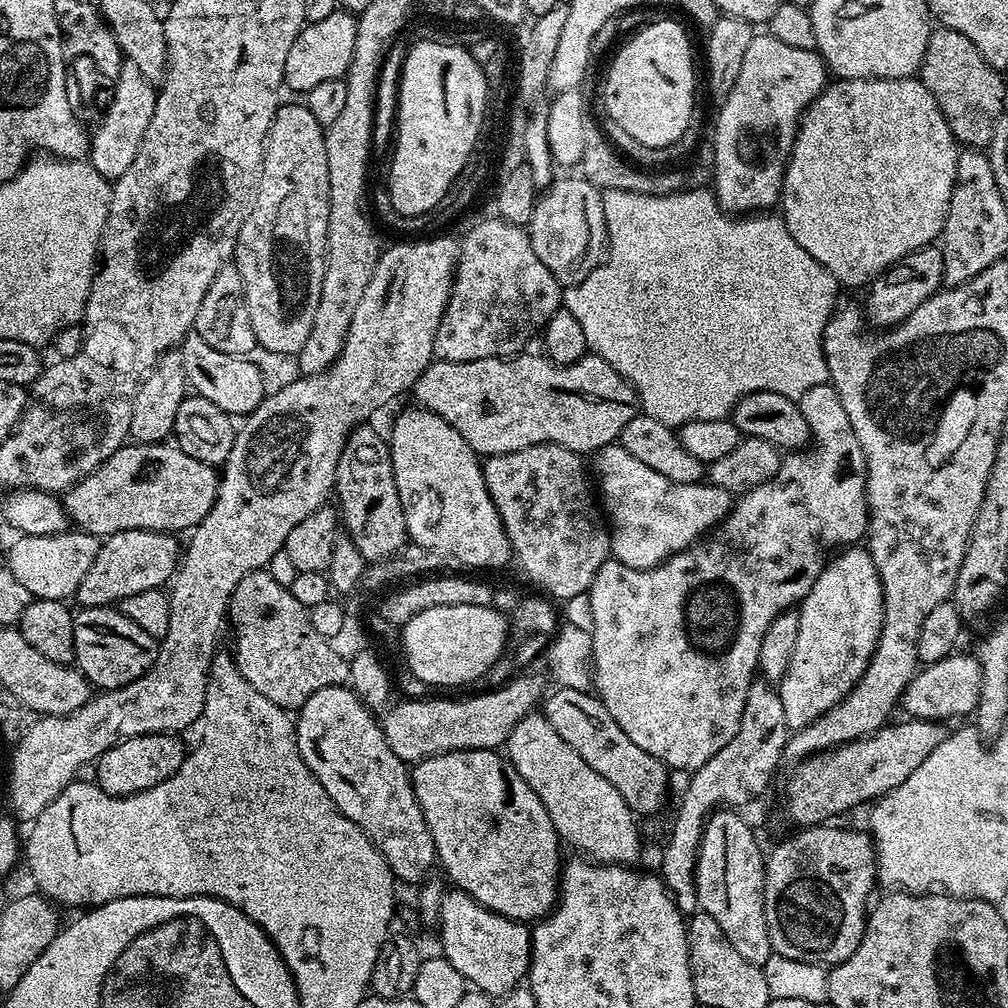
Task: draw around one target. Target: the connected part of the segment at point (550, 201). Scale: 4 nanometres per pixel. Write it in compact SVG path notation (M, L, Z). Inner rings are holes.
M583 178L554 179L539 193L526 231L528 241L534 246L534 254L542 258L542 266L554 274L561 286L580 284L606 256L608 227L601 189Z

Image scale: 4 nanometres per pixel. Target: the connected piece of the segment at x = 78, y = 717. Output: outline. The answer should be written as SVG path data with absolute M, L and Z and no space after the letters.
M297 379L288 382L285 388L280 388L276 393L265 395L261 404L247 415L243 421L244 425L239 425L236 434L236 446L230 450L228 459L222 465L222 477L220 479L220 490L216 496L216 502L210 514L206 514L206 518L202 518L202 522L191 529L188 540L188 548L183 549L182 559L178 564L178 571L170 584L169 610L170 622L166 629L166 634L159 641L156 649L156 657L150 666L150 670L146 670L144 676L139 676L134 682L130 682L121 688L110 688L101 691L100 696L85 699L84 705L77 709L76 712L68 712L64 716L45 716L41 715L34 722L34 726L30 726L30 730L26 730L26 734L20 740L15 741L12 752L12 769L8 772L8 796L12 799L11 811L14 813L15 819L20 822L31 822L42 814L42 810L46 810L46 806L50 806L50 802L54 802L54 798L58 798L58 794L62 794L62 790L67 784L76 780L76 771L83 764L90 764L100 759L100 756L116 743L118 738L126 736L145 736L146 734L158 734L166 732L169 734L181 734L199 716L205 715L204 703L206 702L206 686L208 685L208 673L212 670L212 659L217 656L218 648L216 648L216 635L220 632L220 623L225 623L226 613L228 610L228 601L232 599L232 591L236 588L236 583L240 581L247 572L255 572L263 569L270 562L270 558L274 558L274 554L278 554L284 547L286 542L286 534L290 534L290 530L294 530L294 526L298 522L302 522L302 518L306 518L306 514L314 514L314 510L325 507L324 500L333 491L338 477L336 475L336 466L340 457L342 447L342 437L345 435L344 420L340 420L340 416L344 416L344 412L332 412L332 400L328 400L328 396L324 396L324 392L328 392L328 384L321 383L317 380L316 392L300 392L300 384Z

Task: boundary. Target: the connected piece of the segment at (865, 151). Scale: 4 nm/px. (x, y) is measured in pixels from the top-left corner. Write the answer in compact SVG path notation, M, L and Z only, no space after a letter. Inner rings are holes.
M918 78L906 80L841 80L829 83L823 92L819 92L815 100L805 108L799 117L796 130L796 140L792 143L792 150L788 153L788 164L784 167L784 186L780 194L779 203L784 204L782 219L790 230L794 242L814 258L841 285L849 284L852 288L871 285L892 264L898 264L905 256L914 250L927 248L932 240L941 235L944 230L944 219L948 213L948 203L956 185L956 167L958 154L961 149L953 136L938 102L934 102L934 94L926 90L926 86Z

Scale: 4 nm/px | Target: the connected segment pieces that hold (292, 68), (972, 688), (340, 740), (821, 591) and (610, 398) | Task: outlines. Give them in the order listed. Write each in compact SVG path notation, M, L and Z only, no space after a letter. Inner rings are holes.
M337 10L330 14L330 18L322 18L322 22L305 23L298 38L294 38L294 46L290 46L290 54L286 58L284 78L287 87L306 94L321 82L341 79L347 73L354 54L357 21L351 11Z
M949 654L943 660L923 667L913 677L908 691L902 697L903 707L908 707L909 717L942 722L946 716L952 716L955 712L975 711L982 690L983 666L975 655L956 655Z
M337 686L334 688L323 688L314 694L310 694L307 702L298 709L298 715L295 717L294 723L296 726L296 741L298 742L298 750L302 754L302 758L306 762L306 766L310 766L310 770L318 778L318 782L322 782L322 790L326 790L326 794L330 794L330 798L334 802L334 806L338 806L338 810L346 818L350 818L350 822L354 822L359 828L372 839L372 844L375 845L378 851L386 858L386 862L392 870L393 876L397 881L404 882L404 880L418 880L423 874L424 870L436 860L436 847L430 838L430 830L424 821L422 810L418 806L418 798L414 794L414 786L412 785L412 778L410 775L410 768L405 761L398 758L398 754L394 754L394 750L390 748L384 737L384 729L379 719L375 716L373 709L366 707L360 700L360 697L352 691L348 686Z
M867 550L840 556L829 564L827 561L821 567L814 586L805 594L799 605L798 638L794 642L788 669L778 682L782 710L786 714L789 729L799 730L809 721L816 720L821 713L832 708L856 683L870 649L875 647L876 639L880 636L880 627L884 619L883 594L880 575L872 561L872 553Z
M513 354L507 358L495 356L494 358L482 358L474 362L450 362L449 360L436 360L429 364L423 375L415 385L414 392L421 396L423 403L427 407L433 409L446 422L450 422L450 426L454 426L454 430L458 430L458 434L462 434L464 441L472 447L472 451L481 457L487 458L497 456L498 454L506 454L507 452L517 452L523 448L529 448L535 444L561 444L566 450L577 454L595 454L599 448L606 447L607 444L617 443L623 437L626 426L630 426L630 422L635 416L641 415L642 405L639 396L636 394L635 388L618 374L618 370L614 366L610 366L602 357L595 354L585 354L579 360L571 363L557 363L556 360L549 358L547 355L541 356L524 356L525 354Z

